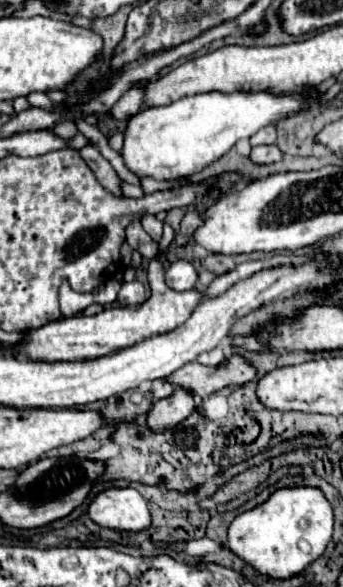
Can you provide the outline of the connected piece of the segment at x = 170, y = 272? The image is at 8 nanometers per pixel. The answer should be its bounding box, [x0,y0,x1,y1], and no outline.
[165,261,197,291]

